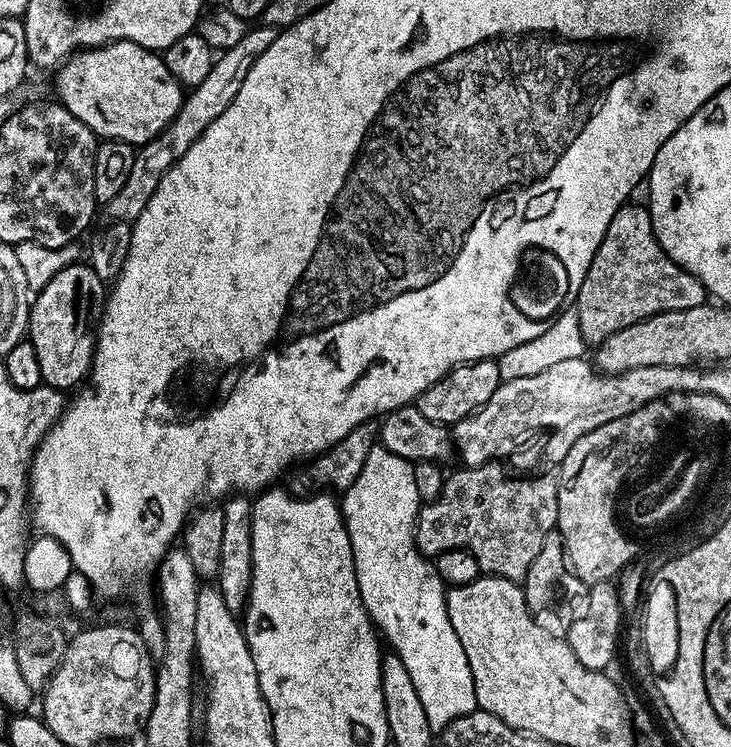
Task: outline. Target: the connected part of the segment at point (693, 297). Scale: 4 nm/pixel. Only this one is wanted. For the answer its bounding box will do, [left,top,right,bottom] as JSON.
[574,203,706,346]

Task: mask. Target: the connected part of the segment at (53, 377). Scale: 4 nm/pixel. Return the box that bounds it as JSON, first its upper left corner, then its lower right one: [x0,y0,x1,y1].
[27,262,106,390]

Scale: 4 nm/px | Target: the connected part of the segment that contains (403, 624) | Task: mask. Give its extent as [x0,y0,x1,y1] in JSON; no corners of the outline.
[342,446,478,730]

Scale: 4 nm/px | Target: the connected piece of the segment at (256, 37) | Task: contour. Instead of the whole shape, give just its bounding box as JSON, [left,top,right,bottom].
[106,24,277,222]

